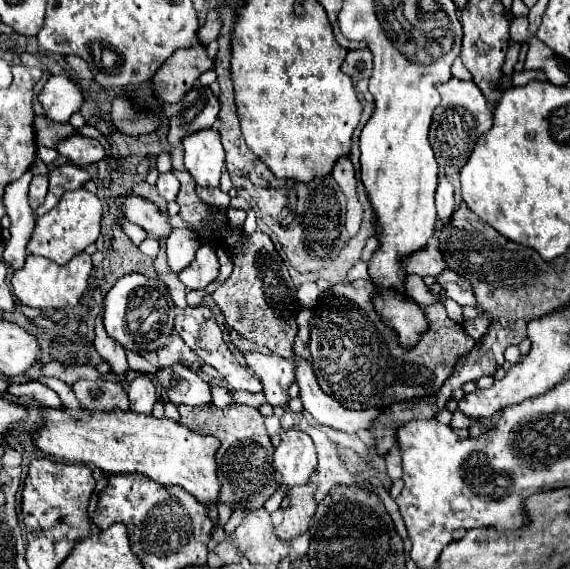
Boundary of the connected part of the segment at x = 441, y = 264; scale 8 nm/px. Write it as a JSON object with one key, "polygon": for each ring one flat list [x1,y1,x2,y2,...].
{"polygon":[[432,243,424,251,418,251,416,255,412,255,412,259,408,259,406,267,408,267,408,273,416,273,420,277,426,277,426,275,438,277,448,265,446,265,444,255,440,253,438,245]]}

